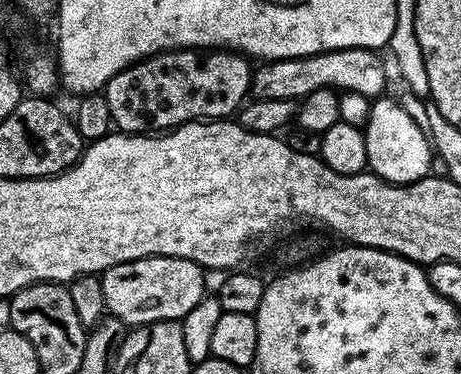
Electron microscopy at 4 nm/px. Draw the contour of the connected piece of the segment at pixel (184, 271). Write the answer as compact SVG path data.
M146 257L145 259L133 259L129 263L121 263L120 265L114 265L105 270L101 274L101 280L104 287L104 303L106 305L106 312L112 317L116 317L117 320L123 321L127 327L134 327L136 325L148 325L154 321L177 321L182 322L185 315L189 315L189 311L193 311L193 307L197 307L197 303L201 303L201 299L205 296L205 290L203 289L207 285L205 278L205 270L203 266L193 263L189 259L177 259L176 257Z

